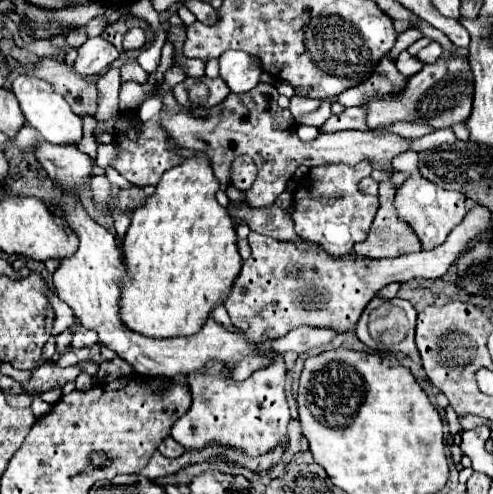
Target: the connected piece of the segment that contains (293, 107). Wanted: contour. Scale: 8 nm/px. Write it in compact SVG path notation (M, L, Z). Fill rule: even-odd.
M292 96L290 98L290 112L298 120L300 116L316 110L320 104L322 104L322 100L310 100L310 98L304 98L304 96Z

